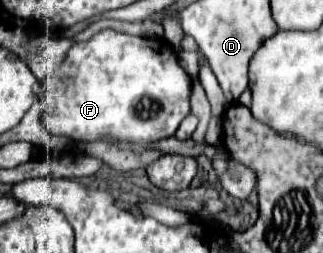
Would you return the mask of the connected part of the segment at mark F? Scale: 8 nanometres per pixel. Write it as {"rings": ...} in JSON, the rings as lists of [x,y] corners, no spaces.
{"rings":[[[106,28],[106,30],[100,30],[98,34],[94,34],[88,42],[76,42],[66,52],[66,58],[56,66],[54,78],[50,82],[50,92],[52,92],[52,98],[54,98],[54,102],[52,102],[52,114],[44,116],[44,124],[46,124],[46,128],[48,128],[50,134],[54,134],[54,136],[66,136],[66,138],[76,140],[76,142],[94,142],[94,140],[100,140],[100,138],[112,138],[118,144],[152,144],[152,142],[158,142],[162,138],[174,136],[174,132],[178,130],[180,122],[190,114],[192,80],[186,74],[186,70],[180,66],[174,48],[166,40],[162,40],[162,38],[140,38],[140,36],[130,36],[130,34],[122,34],[122,32]]]}

